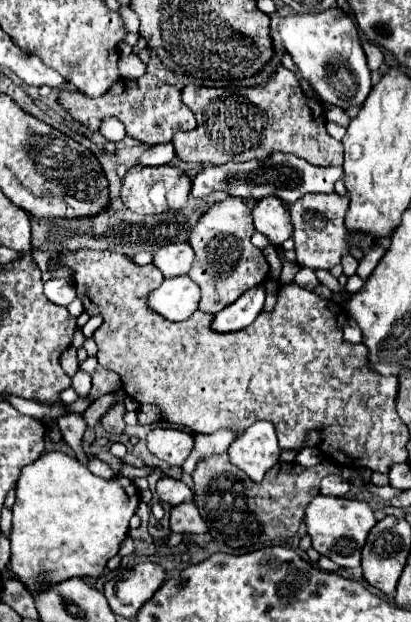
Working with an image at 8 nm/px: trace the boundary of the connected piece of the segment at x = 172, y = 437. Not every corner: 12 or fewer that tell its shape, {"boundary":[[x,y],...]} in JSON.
{"boundary":[[154,428],[148,450],[182,466],[194,448],[192,434]]}

